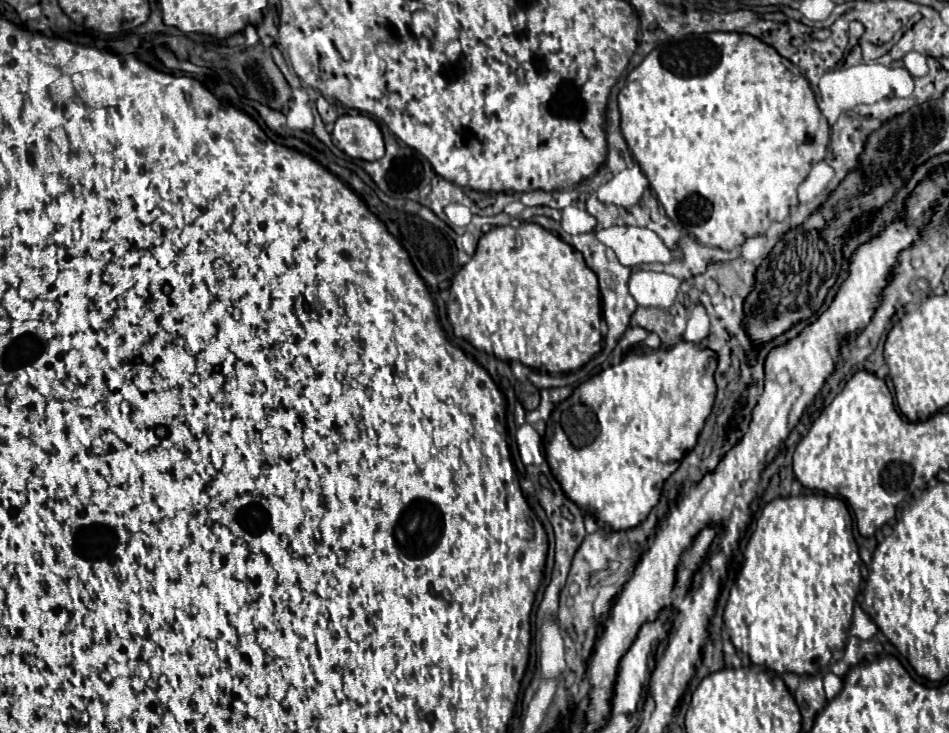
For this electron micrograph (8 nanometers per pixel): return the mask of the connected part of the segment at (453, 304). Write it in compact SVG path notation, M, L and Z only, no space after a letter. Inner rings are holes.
M520 222L516 228L510 224L496 226L482 234L470 262L454 276L447 315L454 335L469 341L478 350L506 362L518 360L532 370L548 374L578 370L602 350L602 314L596 274L584 264L580 252L534 222Z

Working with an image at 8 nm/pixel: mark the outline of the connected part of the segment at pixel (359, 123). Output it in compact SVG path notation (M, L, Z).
M340 116L332 130L332 144L352 158L380 160L384 156L384 138L378 124L366 116Z

